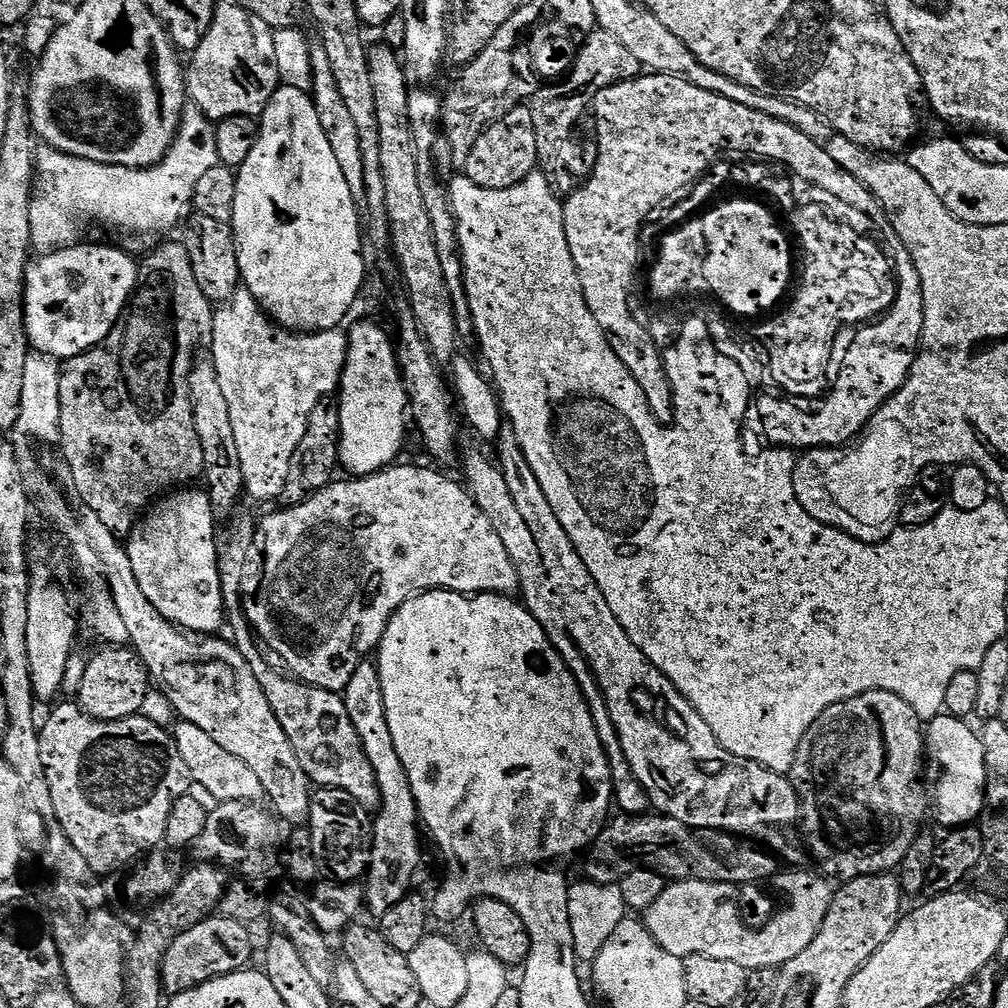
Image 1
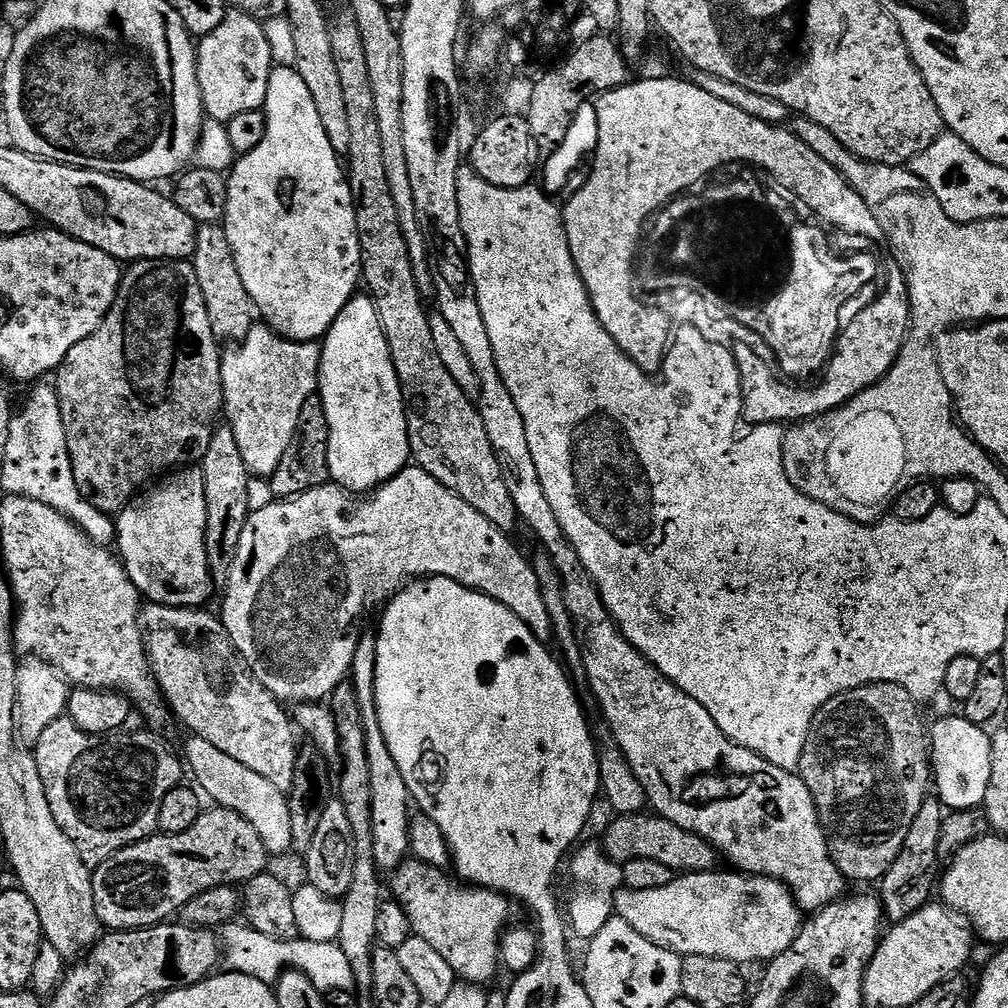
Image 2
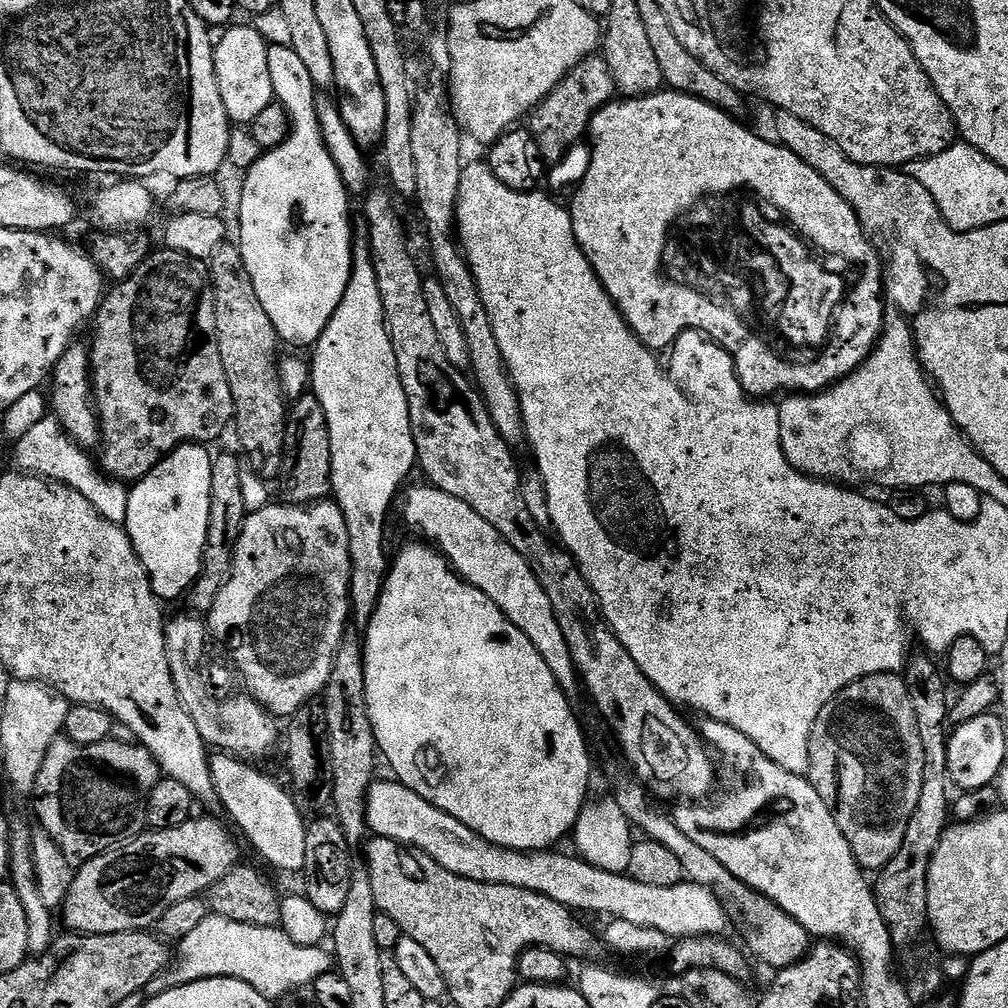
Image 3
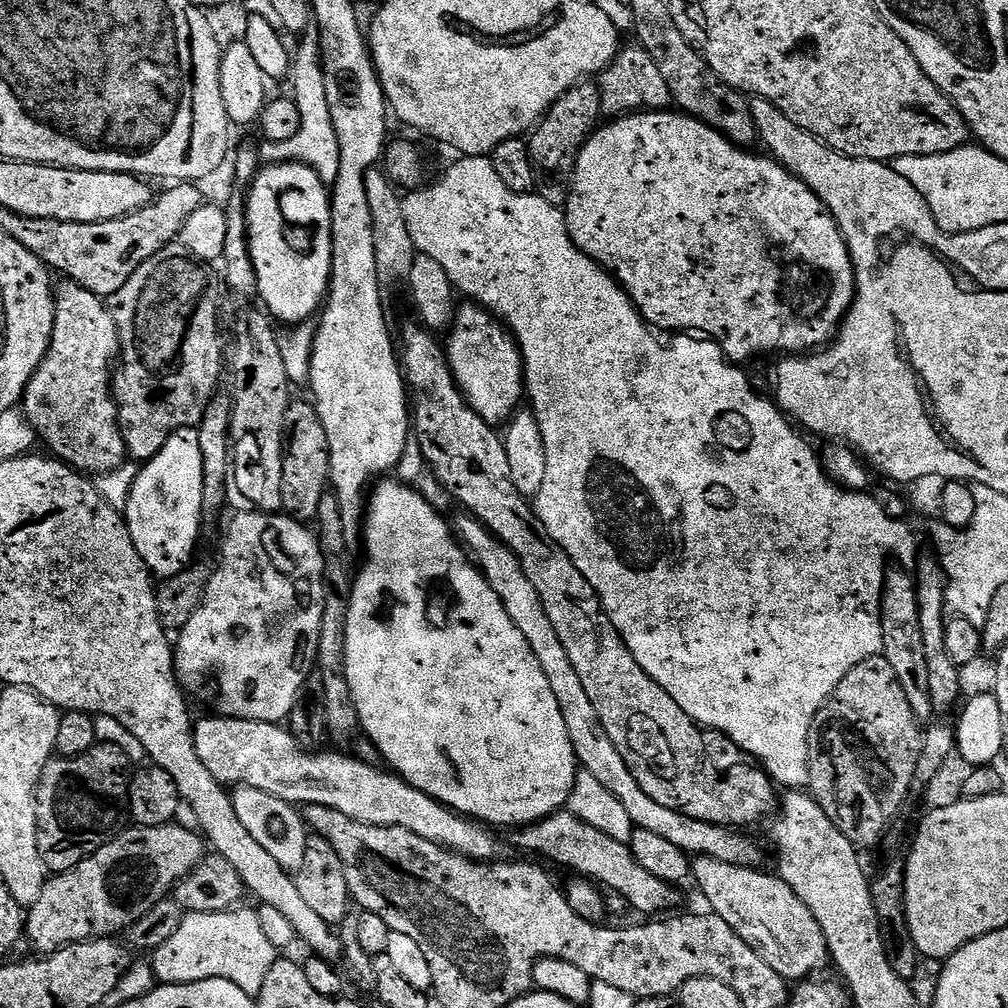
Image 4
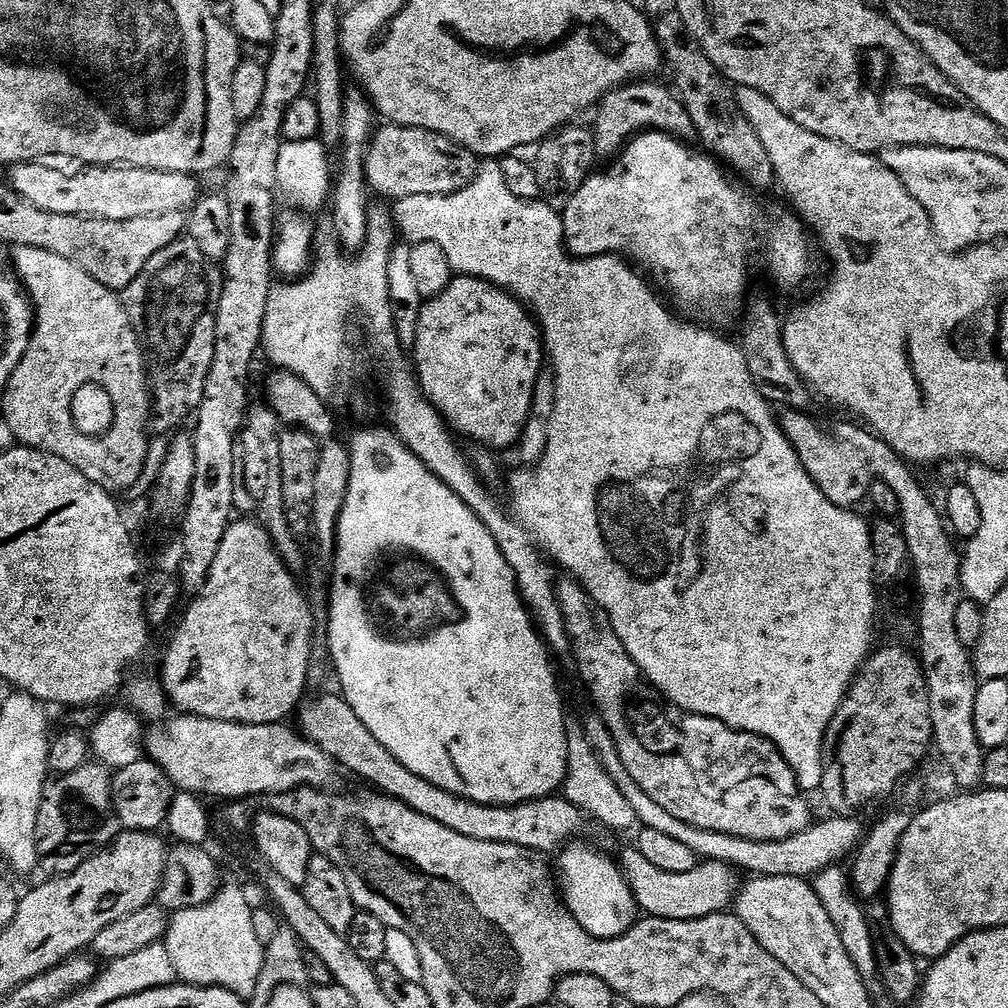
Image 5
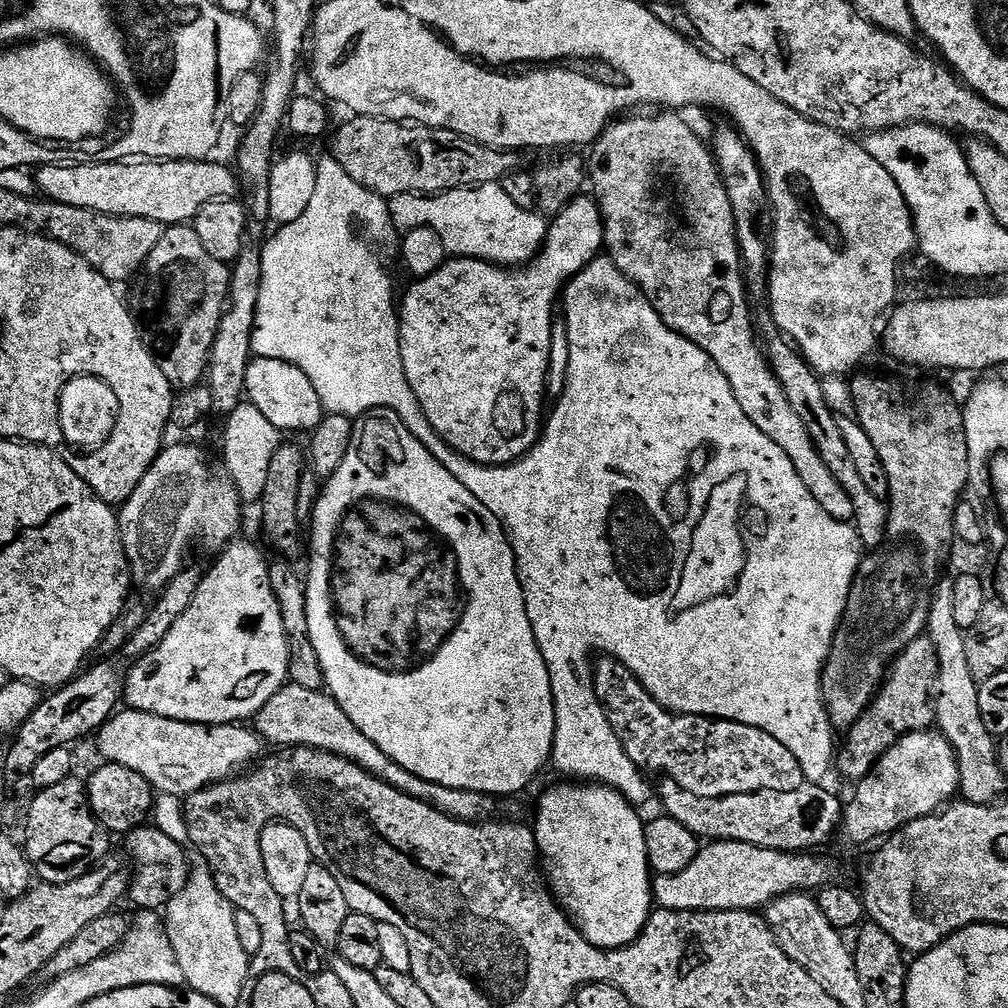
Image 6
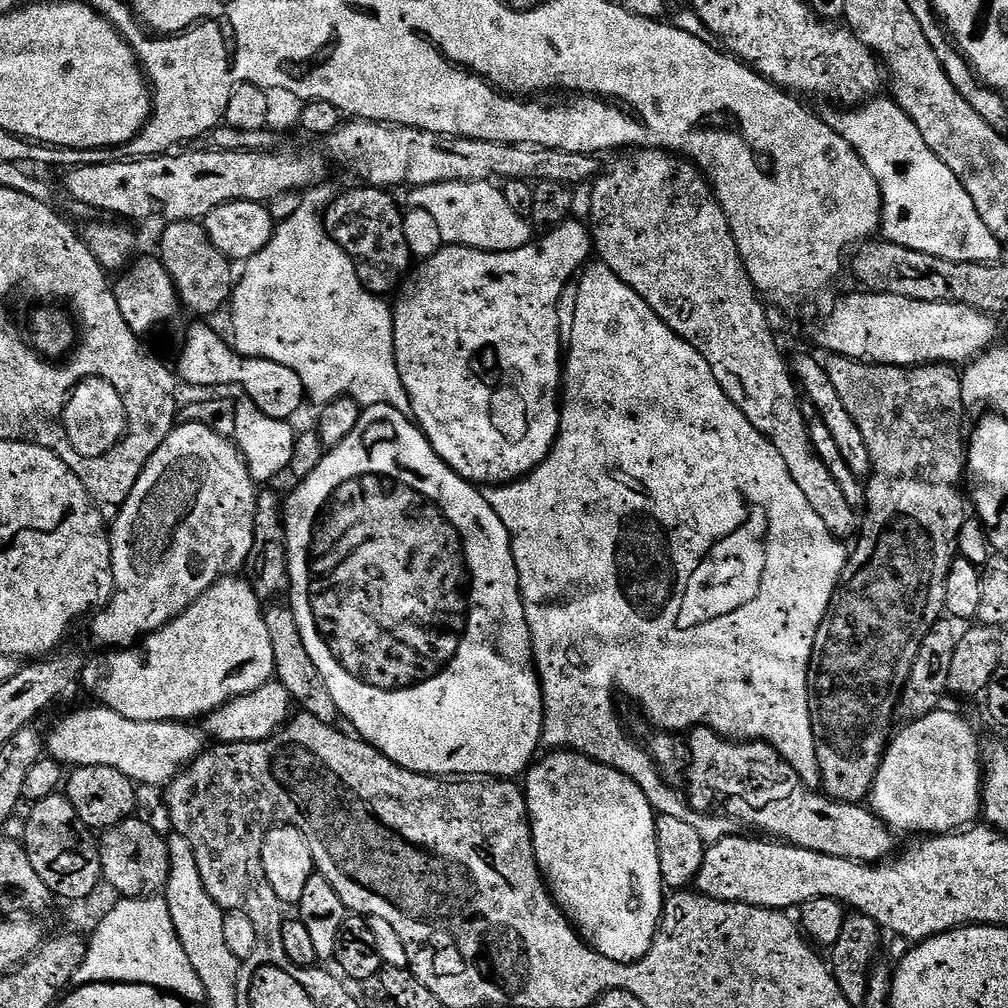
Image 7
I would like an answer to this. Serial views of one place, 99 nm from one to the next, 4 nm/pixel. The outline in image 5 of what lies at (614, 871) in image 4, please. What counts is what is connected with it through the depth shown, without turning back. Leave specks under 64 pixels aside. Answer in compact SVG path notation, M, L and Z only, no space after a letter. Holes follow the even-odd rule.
M317 695L317 700L299 709L298 728L302 735L311 744L317 744L343 771L345 768L373 784L377 793L391 796L426 818L434 818L434 822L446 826L446 830L454 830L454 834L462 834L462 838L478 838L478 842L510 842L510 846L526 846L535 852L549 854L563 849L567 836L580 836L590 825L589 817L560 794L521 804L479 804L450 794L450 790L442 790L442 786L434 786L434 782L426 782L426 778L418 778L418 774L406 770L406 766L402 766L402 762L398 762L398 758L394 758L366 726L362 726L362 718L354 714L343 695L324 695ZM634 846L618 857L618 865L636 899L637 909L645 917L657 916L663 920L693 920L713 916L733 903L738 891L736 884L737 869L722 861L704 860L697 862L694 870L686 870L686 874L670 874L670 870L658 870L658 866L646 862L642 854Z

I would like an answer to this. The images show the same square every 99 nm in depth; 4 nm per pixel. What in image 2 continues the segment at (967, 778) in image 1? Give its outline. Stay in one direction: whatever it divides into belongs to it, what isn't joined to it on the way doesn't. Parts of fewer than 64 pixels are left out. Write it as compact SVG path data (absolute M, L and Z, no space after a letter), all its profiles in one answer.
M960 714L938 721L933 728L931 725L930 772L934 777L935 795L945 809L961 812L981 807L990 786L991 766L992 737L981 725L965 720Z

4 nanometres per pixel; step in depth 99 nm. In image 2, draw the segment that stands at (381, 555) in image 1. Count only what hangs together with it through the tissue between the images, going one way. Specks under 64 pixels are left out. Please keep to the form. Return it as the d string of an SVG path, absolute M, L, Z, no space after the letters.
M419 466L403 468L393 480L381 484L375 492L365 495L363 498L347 492L339 484L329 482L320 488L304 492L301 496L293 496L283 502L272 503L276 504L268 504L265 508L258 509L257 512L255 509L249 515L246 530L242 530L242 542L238 542L238 554L234 558L234 566L230 570L227 585L223 589L225 592L222 619L224 628L228 631L228 636L231 638L233 646L236 647L239 659L246 665L247 671L251 672L252 677L261 686L270 690L274 699L285 705L295 706L309 702L327 701L335 688L349 679L355 651L358 650L362 629L365 627L365 625L363 626L363 614L352 612L352 584L356 588L364 588L366 599L387 602L401 588L417 578L445 576L458 582L463 588L472 588L476 592L494 598L502 606L506 606L514 614L518 614L518 618L522 618L522 622L526 622L526 626L530 626L530 630L537 638L545 642L551 641L552 612L548 609L547 602L544 601L544 588L540 585L540 576L532 569L531 562L516 549L515 542L508 537L509 533L505 529L499 528L497 524L490 522L482 514L478 514L478 510L474 510L474 506L470 506L470 502L458 498L458 494L454 490L442 486L442 482L438 482L438 478L426 474L426 470L422 470Z

